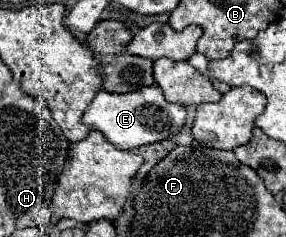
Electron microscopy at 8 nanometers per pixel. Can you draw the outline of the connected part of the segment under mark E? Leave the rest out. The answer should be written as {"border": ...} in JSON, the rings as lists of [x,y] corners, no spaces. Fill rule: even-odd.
{"border":[[[157,86],[139,88],[127,94],[113,94],[113,92],[101,90],[87,106],[83,120],[93,130],[103,132],[111,144],[117,144],[117,148],[131,150],[143,144],[167,140],[177,132],[181,132],[187,120],[187,108],[177,102],[167,102],[163,96],[163,90]]]}

